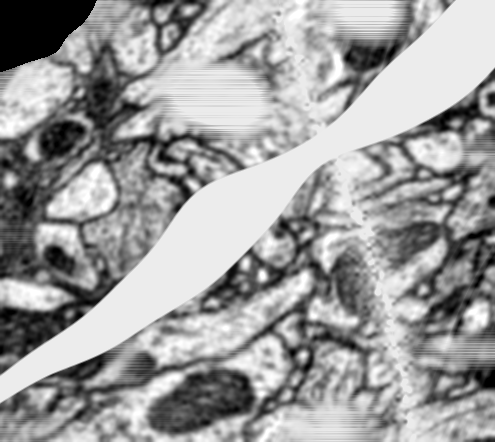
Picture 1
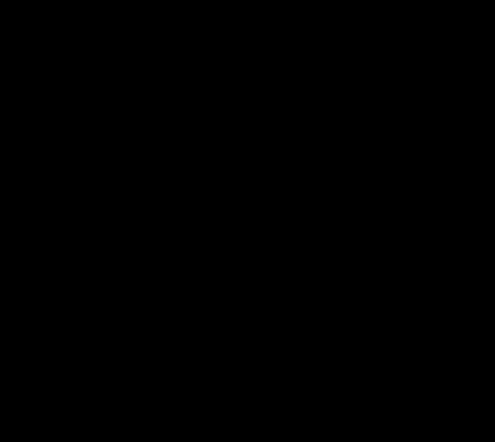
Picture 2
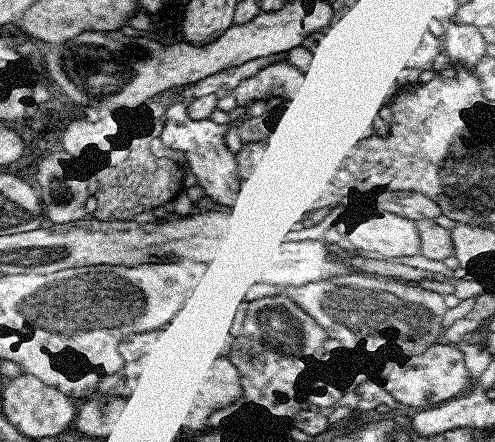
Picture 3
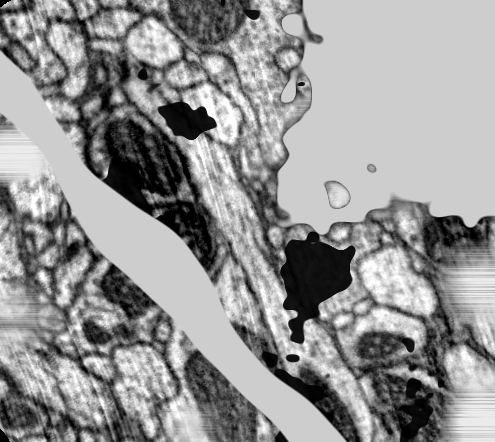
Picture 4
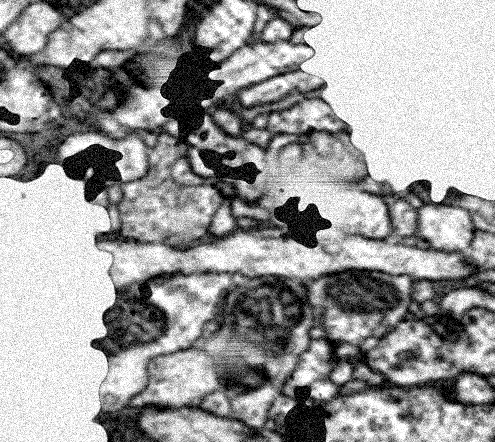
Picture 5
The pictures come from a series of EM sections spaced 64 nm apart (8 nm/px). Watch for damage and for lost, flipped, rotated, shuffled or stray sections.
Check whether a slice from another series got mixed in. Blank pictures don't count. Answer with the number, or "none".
none

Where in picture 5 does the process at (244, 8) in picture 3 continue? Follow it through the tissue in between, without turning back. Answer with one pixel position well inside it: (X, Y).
(279, 30)

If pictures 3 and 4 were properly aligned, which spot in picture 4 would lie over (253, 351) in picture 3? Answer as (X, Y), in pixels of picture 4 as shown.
(138, 317)

